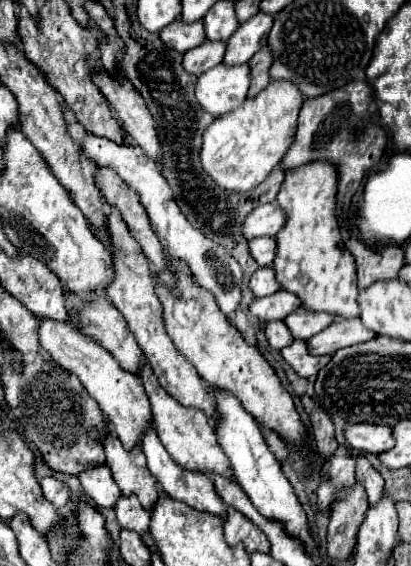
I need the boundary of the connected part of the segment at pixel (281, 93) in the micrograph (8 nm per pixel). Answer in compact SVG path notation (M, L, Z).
M270 81L256 97L246 99L234 111L218 117L204 133L202 165L206 173L224 189L256 189L290 149L296 133L298 111L304 103L300 89L292 81Z

